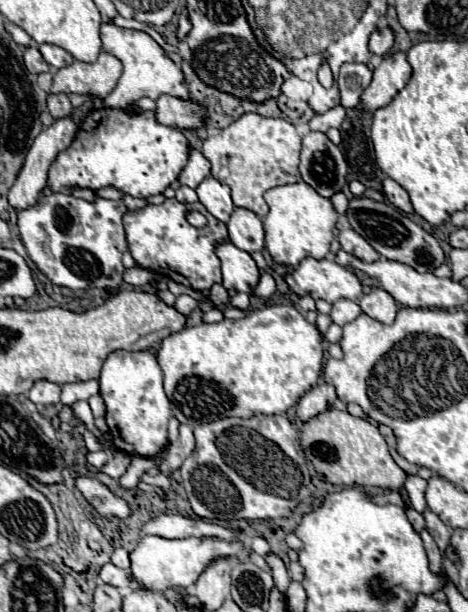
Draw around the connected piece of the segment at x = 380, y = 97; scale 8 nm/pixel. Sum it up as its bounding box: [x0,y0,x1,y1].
[360,53,412,111]

